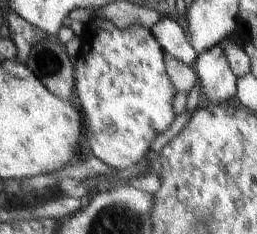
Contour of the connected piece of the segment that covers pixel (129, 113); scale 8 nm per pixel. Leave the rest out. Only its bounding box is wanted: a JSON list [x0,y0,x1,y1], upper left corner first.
[75,18,177,170]

